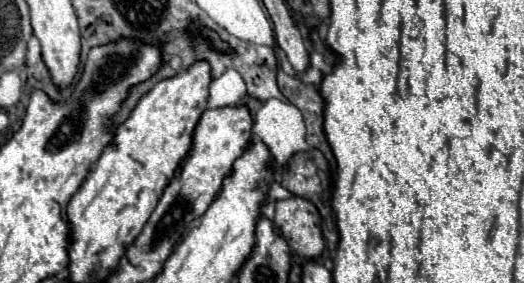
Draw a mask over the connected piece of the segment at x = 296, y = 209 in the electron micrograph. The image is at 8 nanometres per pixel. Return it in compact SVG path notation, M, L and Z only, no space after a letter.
M301 196L277 200L273 222L291 250L299 256L317 258L323 252L325 240L321 234L321 216L313 202Z

